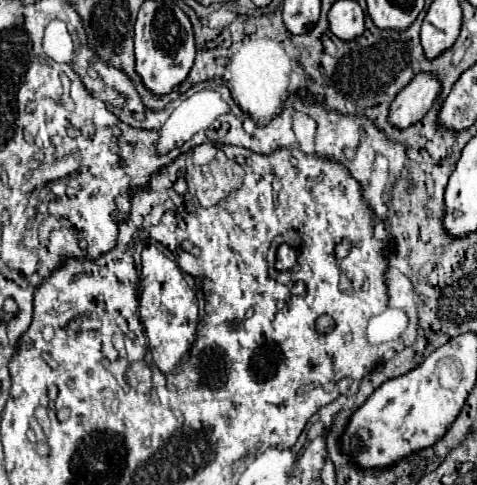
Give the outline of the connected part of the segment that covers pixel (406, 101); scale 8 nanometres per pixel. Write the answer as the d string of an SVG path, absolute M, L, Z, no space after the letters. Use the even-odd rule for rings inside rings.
M432 74L414 76L414 80L390 104L388 122L398 130L416 124L432 108L438 92L440 82L436 80L436 76Z

